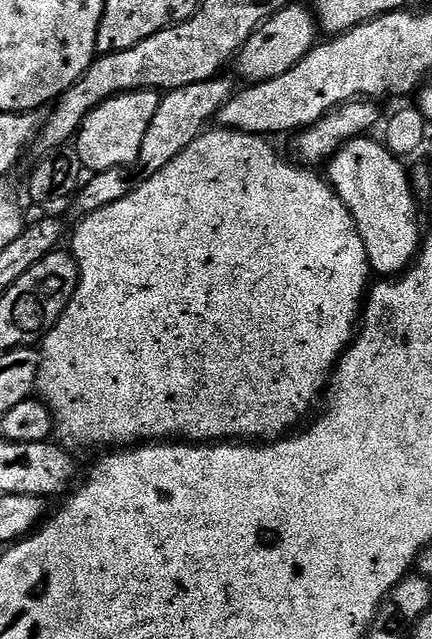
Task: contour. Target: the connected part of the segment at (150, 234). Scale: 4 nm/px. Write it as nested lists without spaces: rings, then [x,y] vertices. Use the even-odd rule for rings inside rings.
[[[223,129],[212,130],[205,130],[204,134],[197,137],[185,151],[178,153],[178,157],[174,157],[174,161],[170,161],[170,165],[166,165],[161,171],[145,179],[142,185],[138,185],[129,195],[122,197],[122,201],[114,201],[114,205],[106,205],[94,213],[83,216],[79,220],[81,223],[77,225],[76,232],[72,235],[70,254],[80,270],[80,284],[74,289],[62,317],[58,317],[58,321],[52,326],[52,330],[44,336],[39,344],[40,368],[36,374],[35,390],[38,392],[40,402],[46,404],[49,411],[52,412],[52,422],[58,435],[60,431],[61,437],[59,436],[59,438],[61,440],[69,439],[73,443],[73,445],[71,444],[73,448],[127,449],[133,445],[143,444],[145,441],[187,441],[197,445],[204,445],[209,441],[275,441],[287,436],[293,429],[299,428],[301,426],[301,424],[299,425],[300,418],[316,402],[318,402],[317,404],[321,402],[322,392],[329,386],[332,373],[336,370],[341,355],[344,354],[344,348],[352,342],[358,330],[358,324],[362,319],[362,308],[370,290],[370,278],[368,279],[370,264],[366,245],[358,233],[354,217],[338,197],[336,188],[328,182],[323,174],[315,175],[312,172],[315,170],[305,169],[300,165],[291,167],[290,164],[283,163],[279,153],[268,144],[271,142],[263,135],[251,135],[241,131],[225,131]]]

